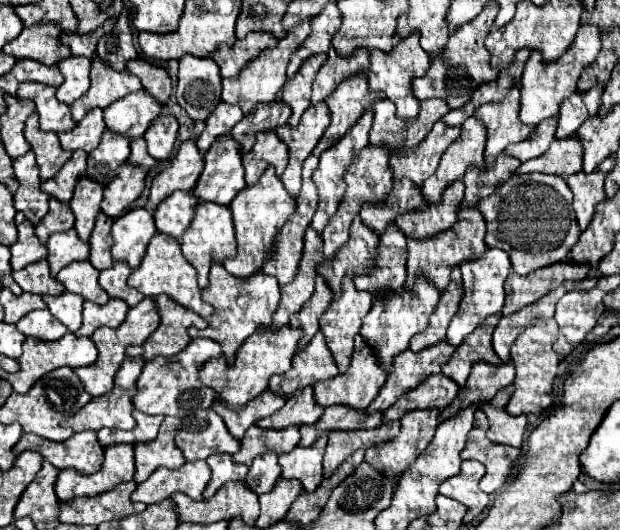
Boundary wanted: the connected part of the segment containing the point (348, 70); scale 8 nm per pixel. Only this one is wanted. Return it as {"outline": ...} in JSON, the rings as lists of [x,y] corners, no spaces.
{"outline":[[[331,47],[327,53],[325,65],[319,69],[315,81],[313,81],[313,97],[311,103],[325,101],[327,95],[343,81],[345,77],[351,77],[359,71],[367,73],[369,71],[369,49],[355,49],[353,55],[349,57],[339,57],[335,49]]]}

